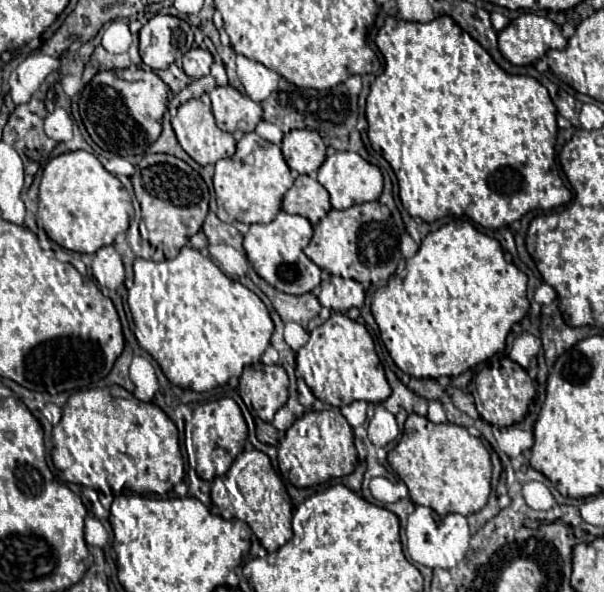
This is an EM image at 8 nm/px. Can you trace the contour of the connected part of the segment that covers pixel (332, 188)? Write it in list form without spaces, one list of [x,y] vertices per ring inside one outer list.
[[[335,152],[327,156],[327,160],[321,164],[317,170],[317,180],[325,186],[325,190],[331,196],[331,206],[337,210],[351,208],[355,204],[363,202],[373,202],[381,196],[383,192],[383,174],[377,166],[369,164],[355,152]]]

